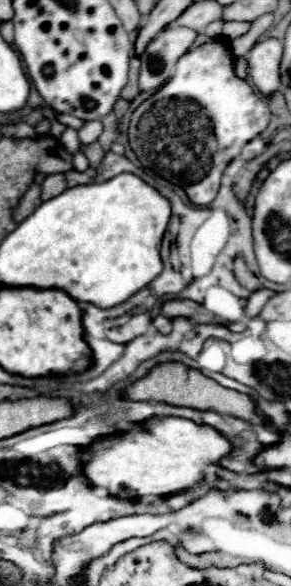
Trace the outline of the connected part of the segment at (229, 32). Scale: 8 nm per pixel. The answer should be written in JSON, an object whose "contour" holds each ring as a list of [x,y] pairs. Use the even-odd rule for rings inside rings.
{"contour":[[[224,21],[224,29],[222,29],[222,37],[226,39],[238,39],[240,35],[244,35],[250,29],[250,23],[240,23],[240,21]]]}

